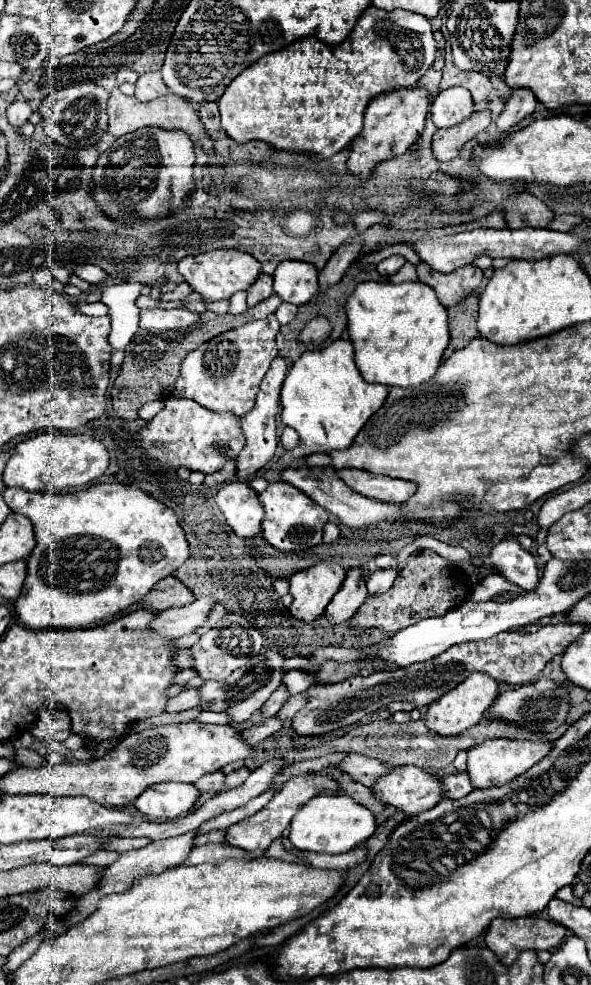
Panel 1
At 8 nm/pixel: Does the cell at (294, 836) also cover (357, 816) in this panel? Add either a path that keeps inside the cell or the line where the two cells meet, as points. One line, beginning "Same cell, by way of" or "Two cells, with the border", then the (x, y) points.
Same cell, by way of (304, 831)

